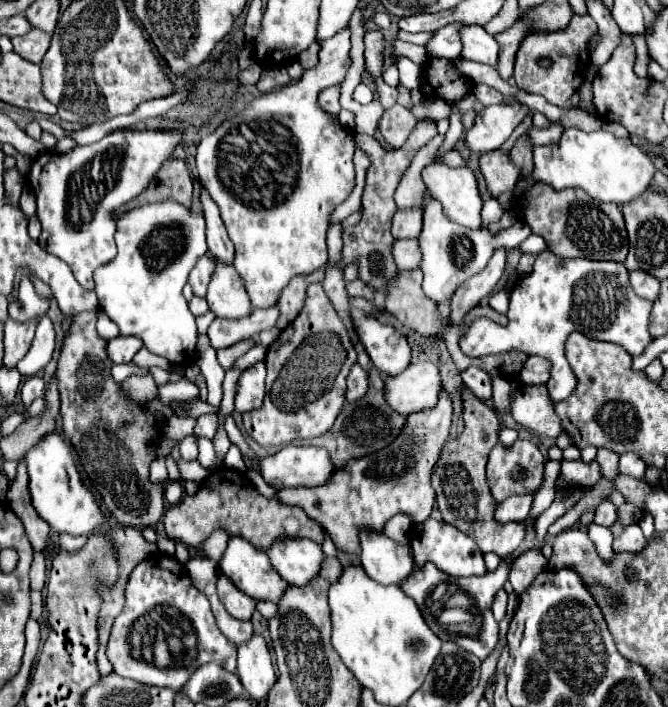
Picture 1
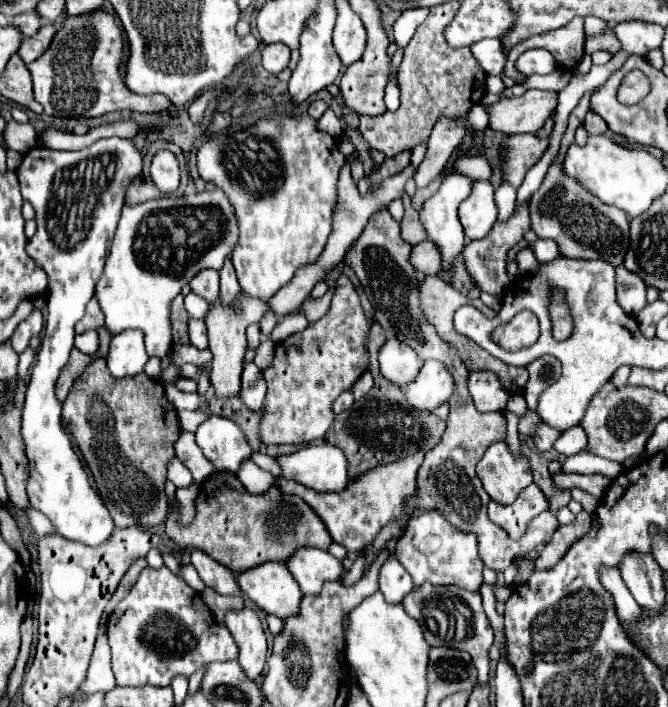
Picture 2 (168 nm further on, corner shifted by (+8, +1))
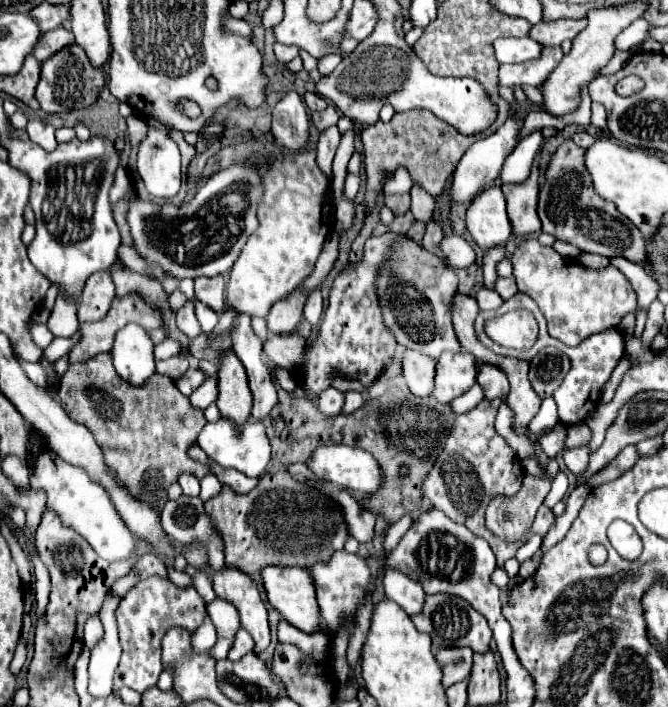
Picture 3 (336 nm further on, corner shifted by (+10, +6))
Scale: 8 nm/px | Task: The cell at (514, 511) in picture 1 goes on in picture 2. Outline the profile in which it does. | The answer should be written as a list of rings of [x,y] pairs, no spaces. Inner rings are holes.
[[[537,484],[527,486],[513,504],[499,504],[499,502],[489,502],[489,518],[495,522],[499,528],[507,530],[511,538],[521,538],[527,532],[529,522],[545,512],[549,508],[549,502],[541,488]]]

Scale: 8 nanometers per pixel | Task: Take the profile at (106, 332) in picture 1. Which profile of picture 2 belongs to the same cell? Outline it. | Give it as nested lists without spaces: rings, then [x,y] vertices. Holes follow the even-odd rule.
[[[91,330],[91,332],[83,332],[83,334],[77,334],[75,336],[75,348],[81,350],[81,352],[95,352],[95,348],[99,346],[99,340],[97,340],[97,332]]]

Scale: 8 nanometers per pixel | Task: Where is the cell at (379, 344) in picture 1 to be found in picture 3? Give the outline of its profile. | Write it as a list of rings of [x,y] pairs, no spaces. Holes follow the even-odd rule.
[[[407,351],[401,363],[401,375],[407,383],[409,391],[419,397],[427,397],[433,391],[433,375],[435,375],[435,359]]]

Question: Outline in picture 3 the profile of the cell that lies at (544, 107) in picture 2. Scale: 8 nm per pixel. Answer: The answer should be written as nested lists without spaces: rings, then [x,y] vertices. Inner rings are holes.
[[[633,1],[629,5],[621,5],[615,9],[593,9],[587,13],[587,27],[577,35],[577,39],[573,39],[573,47],[569,51],[567,57],[563,57],[563,61],[553,69],[553,73],[547,77],[545,83],[541,83],[539,91],[543,95],[543,105],[541,109],[545,109],[551,115],[565,115],[569,111],[575,111],[579,105],[579,87],[587,85],[595,71],[601,69],[603,65],[607,65],[607,61],[613,55],[613,39],[627,27],[631,25],[635,19],[639,19],[645,11],[645,3],[643,1]]]

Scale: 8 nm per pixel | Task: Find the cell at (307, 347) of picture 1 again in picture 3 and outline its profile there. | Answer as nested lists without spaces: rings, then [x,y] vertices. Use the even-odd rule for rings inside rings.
[[[383,233],[371,237],[365,243],[365,257],[361,263],[349,263],[333,281],[329,293],[329,307],[323,313],[317,339],[305,351],[305,365],[299,365],[297,387],[307,395],[319,395],[321,389],[327,389],[333,379],[339,375],[343,379],[357,379],[363,385],[371,385],[383,363],[393,357],[397,341],[393,333],[385,327],[377,293],[375,293],[375,275],[387,253],[391,241],[401,237],[401,233]]]

